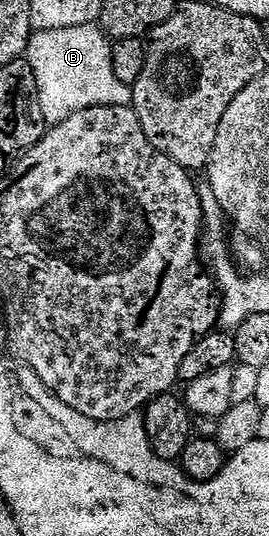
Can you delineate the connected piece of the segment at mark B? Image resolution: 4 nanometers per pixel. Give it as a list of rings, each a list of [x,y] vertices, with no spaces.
[[[98,24],[32,33],[25,57],[29,68],[33,68],[33,76],[37,76],[41,116],[45,116],[48,127],[61,124],[61,120],[69,120],[69,116],[85,108],[131,106],[131,87],[121,84],[113,73],[111,43],[112,39]]]

